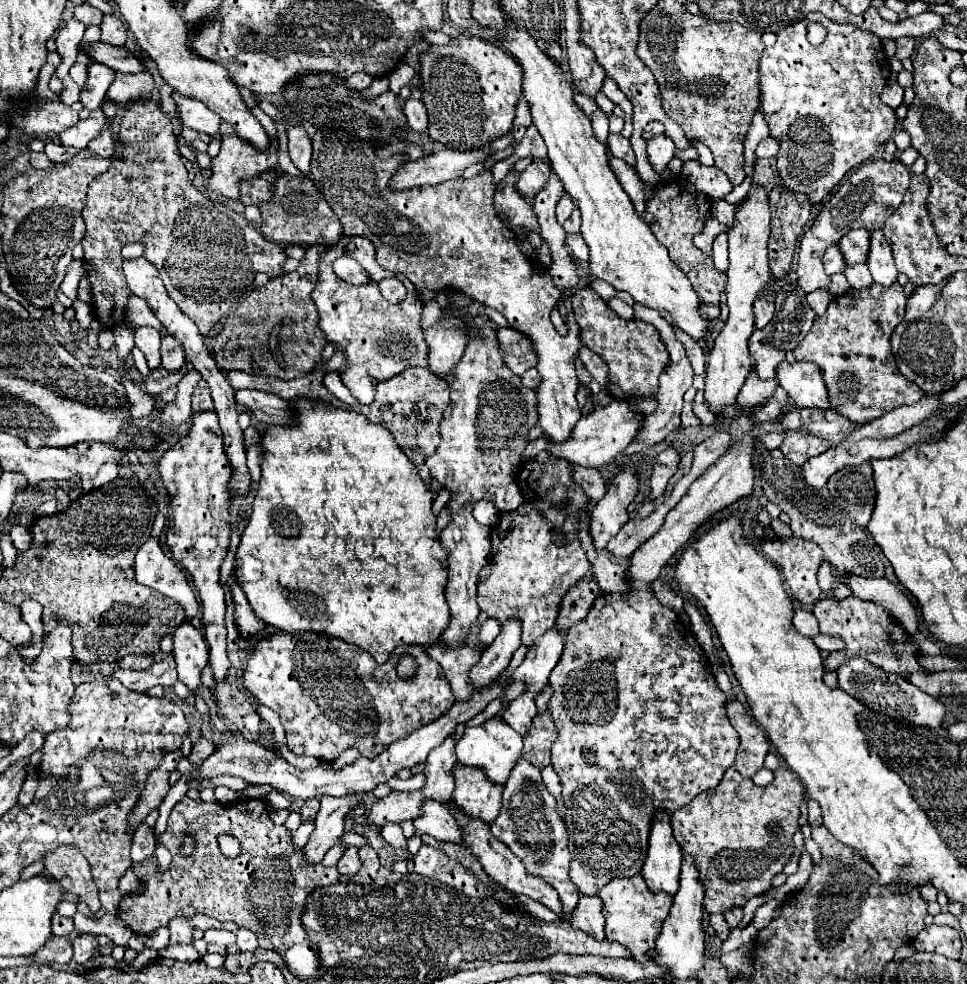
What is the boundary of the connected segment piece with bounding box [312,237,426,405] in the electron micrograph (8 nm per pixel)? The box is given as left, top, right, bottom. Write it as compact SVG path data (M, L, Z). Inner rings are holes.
M342 237L320 259L318 285L312 291L312 301L316 303L320 313L320 329L324 331L328 341L336 343L336 349L342 349L348 355L348 367L340 373L342 383L362 405L370 405L376 395L376 385L400 373L402 367L408 367L412 363L416 363L418 367L426 367L426 343L420 329L422 301L418 299L418 293L410 285L410 281L404 281L408 289L406 299L396 305L388 303L378 289L378 283L384 277L390 277L390 271L382 269L376 263L372 241L364 237ZM342 255L349 255L358 261L368 273L370 281L364 285L352 285L342 281L332 269L332 263Z

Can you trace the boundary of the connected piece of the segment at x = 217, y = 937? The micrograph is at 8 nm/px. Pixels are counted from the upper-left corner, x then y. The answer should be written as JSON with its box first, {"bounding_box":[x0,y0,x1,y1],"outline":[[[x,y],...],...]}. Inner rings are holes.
{"bounding_box":[204,929,236,945],"outline":[[[208,929],[208,931],[204,931],[204,941],[206,943],[216,943],[216,945],[232,945],[236,941],[236,935],[230,933],[230,931]]]}

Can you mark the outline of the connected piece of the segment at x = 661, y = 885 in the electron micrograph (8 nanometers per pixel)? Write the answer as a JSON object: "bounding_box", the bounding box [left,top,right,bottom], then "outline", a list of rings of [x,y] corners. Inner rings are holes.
{"bounding_box":[642,811,682,895],"outline":[[[656,811],[656,815],[652,815],[648,857],[642,867],[642,875],[650,891],[666,891],[670,895],[676,895],[680,867],[682,867],[680,851],[682,849],[672,835],[670,813]]]}

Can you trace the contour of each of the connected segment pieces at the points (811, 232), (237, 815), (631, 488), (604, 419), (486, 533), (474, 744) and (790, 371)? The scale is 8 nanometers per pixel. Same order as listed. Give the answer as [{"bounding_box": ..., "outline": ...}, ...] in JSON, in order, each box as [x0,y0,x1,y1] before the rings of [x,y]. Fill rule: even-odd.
[{"bounding_box":[798,159,910,291],"outline":[[[874,159],[870,163],[860,165],[852,175],[848,175],[846,181],[842,181],[832,197],[826,201],[824,209],[812,223],[812,227],[802,235],[800,239],[800,253],[798,253],[798,285],[804,291],[816,291],[816,289],[828,289],[830,287],[830,277],[824,275],[822,267],[822,255],[826,247],[836,243],[844,233],[852,229],[880,229],[884,227],[884,221],[898,209],[902,203],[902,197],[910,185],[910,171],[904,163],[900,161],[884,161],[884,159]]]},{"bounding_box":[120,797,340,957],"outline":[[[184,797],[180,803],[174,805],[168,827],[164,833],[158,835],[158,843],[164,845],[172,853],[172,863],[170,867],[162,873],[158,867],[154,871],[150,867],[144,867],[144,861],[138,865],[134,863],[132,871],[142,883],[140,893],[126,895],[120,901],[120,919],[140,935],[148,935],[158,927],[168,925],[172,917],[188,917],[194,913],[204,913],[220,921],[232,921],[242,929],[254,931],[258,937],[258,945],[264,949],[274,949],[282,957],[286,955],[288,949],[306,943],[308,945],[308,935],[300,927],[300,915],[304,911],[308,895],[322,887],[322,885],[332,885],[338,881],[340,873],[336,867],[324,867],[322,863],[308,863],[304,849],[298,849],[292,841],[292,833],[286,829],[286,825],[274,825],[270,819],[270,809],[262,799],[240,799],[232,805],[220,805],[220,803],[204,803],[204,801],[194,801]],[[220,833],[232,833],[242,841],[242,853],[232,861],[224,857],[218,851],[216,837]],[[186,837],[194,839],[194,853],[192,855],[182,855],[180,849],[186,841]]]},{"bounding_box":[590,467,638,551],"outline":[[[628,467],[620,471],[608,485],[608,495],[596,503],[590,513],[590,537],[596,551],[602,551],[608,541],[618,535],[618,531],[628,521],[626,507],[638,493],[636,469]]]},{"bounding_box":[552,399,644,467],"outline":[[[614,399],[608,407],[594,409],[592,413],[584,415],[580,423],[576,423],[576,431],[572,433],[572,439],[568,443],[562,443],[562,447],[552,447],[556,455],[564,455],[566,459],[572,459],[576,465],[584,467],[600,467],[604,463],[610,463],[622,453],[638,435],[642,429],[644,415],[638,411],[632,411],[628,401],[618,401]]]},{"bounding_box":[426,317,538,649],"outline":[[[474,317],[472,327],[478,329],[478,335],[468,341],[468,347],[464,351],[464,357],[460,359],[460,367],[456,367],[456,375],[448,379],[450,385],[450,405],[444,411],[444,419],[440,423],[440,445],[434,451],[434,455],[428,459],[426,467],[430,469],[432,477],[440,483],[444,491],[450,493],[450,499],[446,503],[446,509],[450,511],[452,521],[442,529],[440,543],[448,551],[448,585],[446,585],[446,601],[450,605],[450,623],[444,629],[442,643],[446,649],[460,649],[464,647],[464,641],[470,633],[470,627],[476,623],[476,617],[480,613],[476,605],[476,581],[478,573],[486,563],[488,551],[490,551],[490,529],[480,525],[474,515],[474,503],[488,499],[494,503],[522,503],[524,495],[522,489],[516,483],[516,471],[522,465],[522,453],[528,445],[528,433],[538,423],[538,401],[536,391],[528,389],[520,383],[520,377],[514,375],[506,363],[502,361],[502,353],[496,345],[496,323],[488,317]]]},{"bounding_box":[456,715,522,783],"outline":[[[500,715],[484,721],[482,725],[466,727],[462,739],[456,743],[458,763],[482,767],[486,775],[492,777],[496,783],[506,783],[520,753],[522,753],[522,735],[518,735]]]},{"bounding_box":[776,363,830,409],"outline":[[[786,363],[776,367],[778,385],[786,389],[796,407],[828,409],[830,401],[820,377],[820,369],[814,363]]]}]

